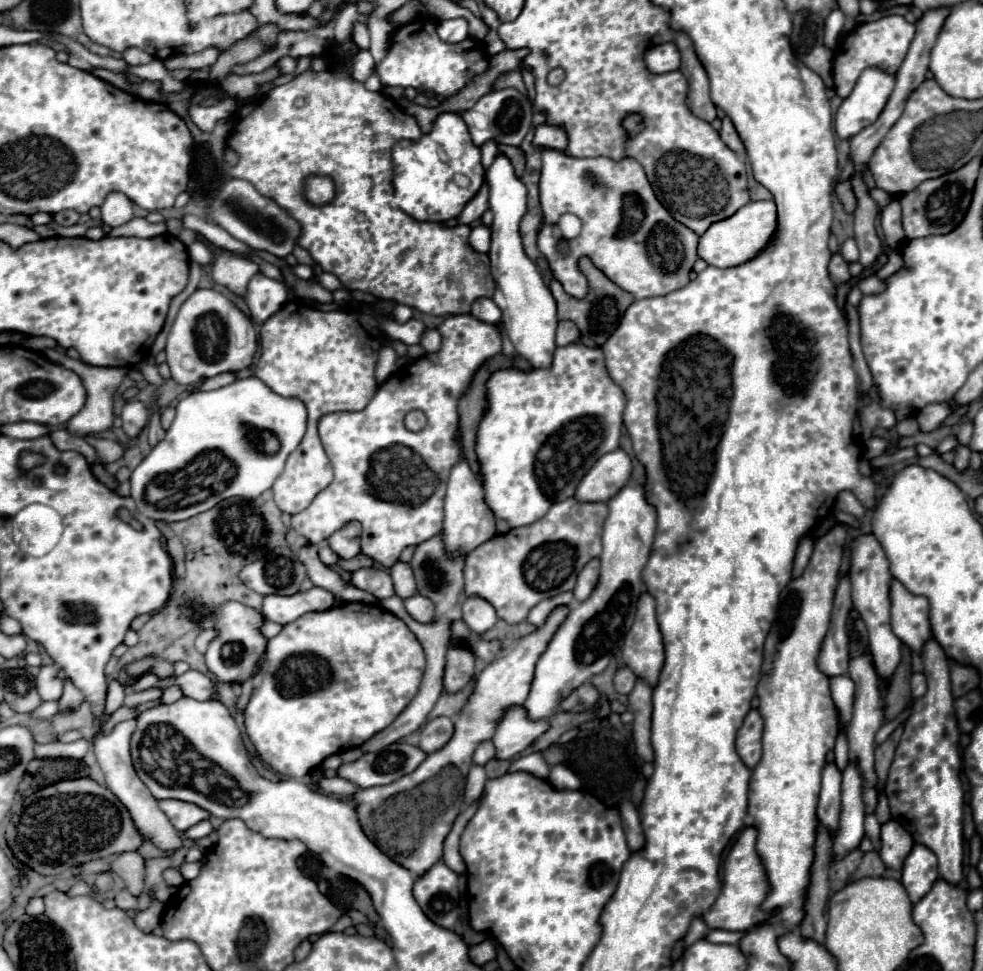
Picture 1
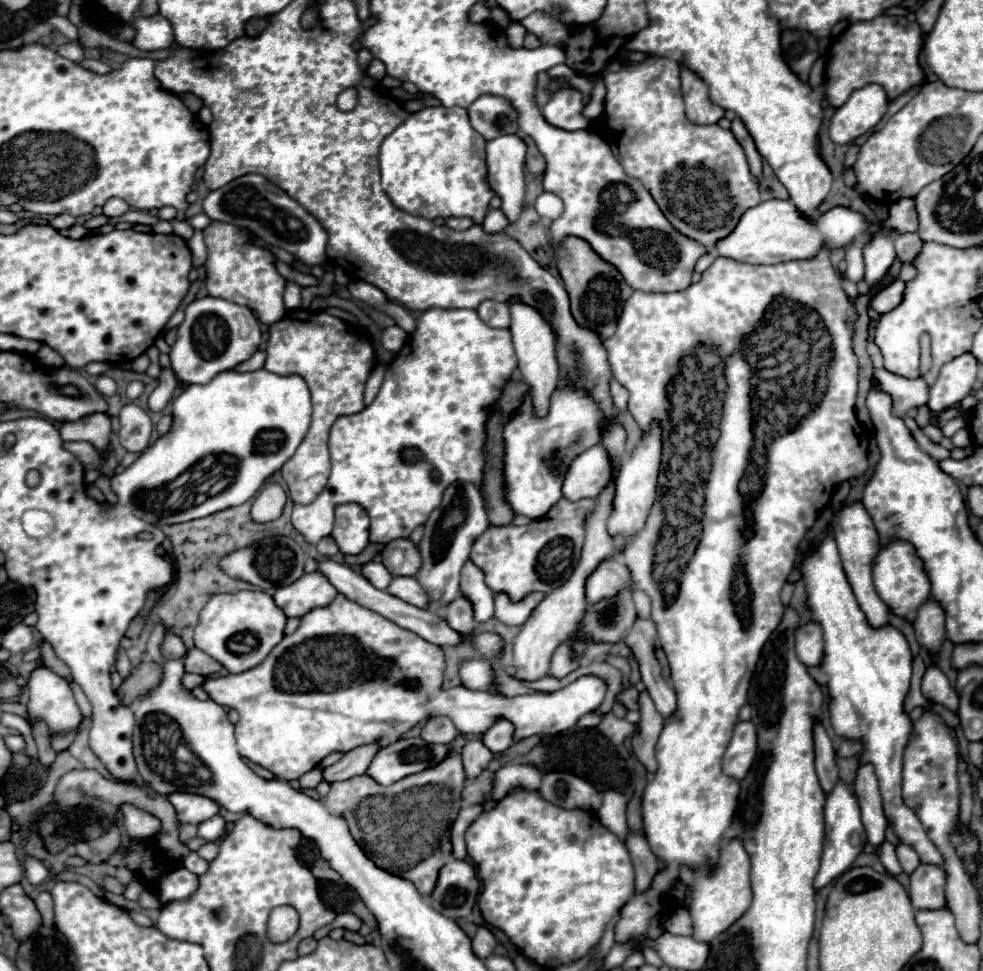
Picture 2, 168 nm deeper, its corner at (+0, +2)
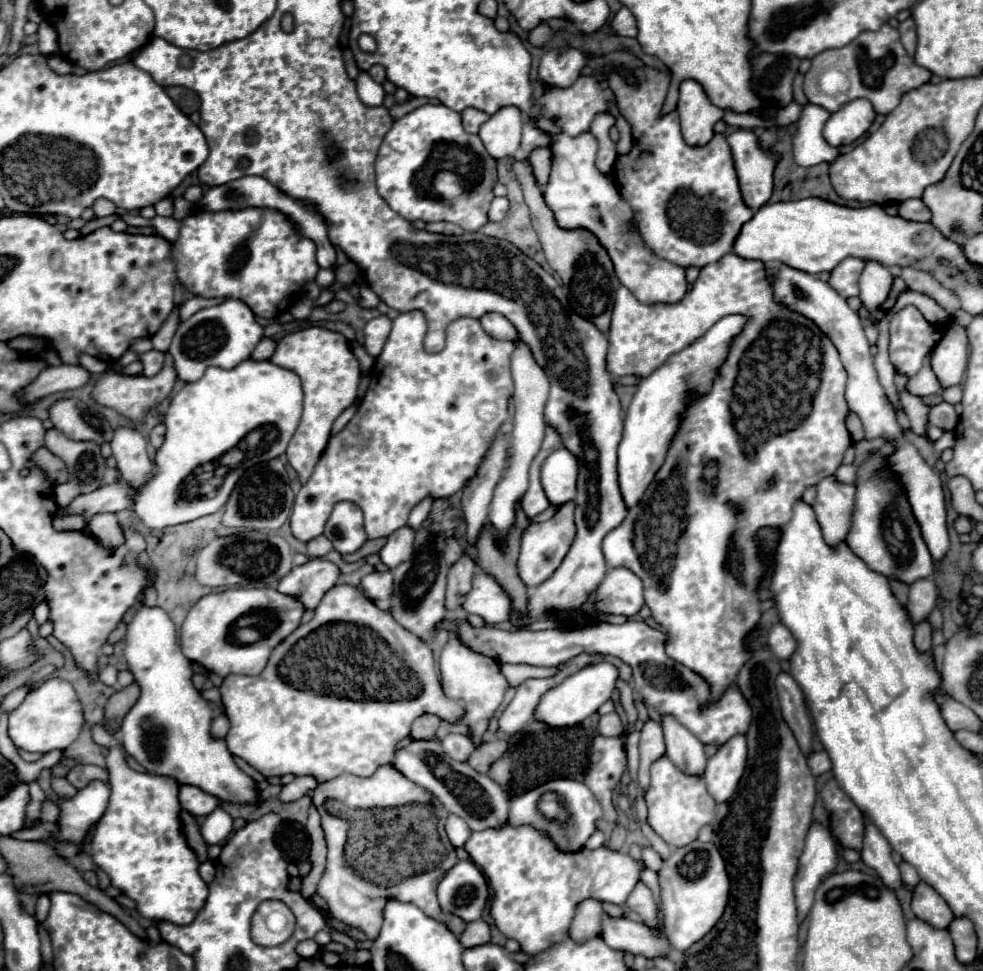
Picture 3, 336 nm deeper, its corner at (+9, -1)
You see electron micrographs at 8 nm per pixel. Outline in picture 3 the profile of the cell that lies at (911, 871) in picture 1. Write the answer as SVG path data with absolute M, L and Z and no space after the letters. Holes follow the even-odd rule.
M923 881L913 891L911 909L919 919L923 919L925 923L929 923L931 927L937 927L937 929L947 929L949 923L955 919L949 905L945 903L945 899Z

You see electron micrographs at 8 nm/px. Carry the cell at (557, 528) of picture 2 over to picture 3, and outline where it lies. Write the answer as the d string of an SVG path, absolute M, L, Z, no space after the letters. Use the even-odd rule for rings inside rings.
M569 501L565 505L559 507L559 511L541 523L531 523L521 539L521 553L519 553L519 575L523 579L523 583L527 587L535 587L541 585L545 579L549 579L549 575L553 575L553 571L561 565L563 557L567 555L573 539L575 539L575 519L573 519L573 509L575 503Z

